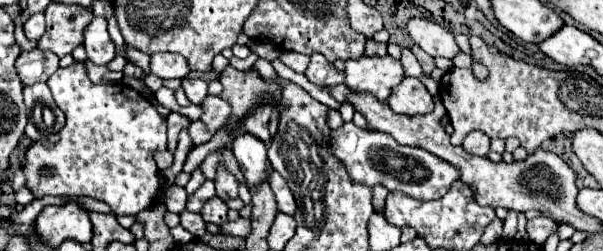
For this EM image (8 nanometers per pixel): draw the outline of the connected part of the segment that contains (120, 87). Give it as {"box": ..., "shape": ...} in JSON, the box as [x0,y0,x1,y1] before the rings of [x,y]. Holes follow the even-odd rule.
{"box":[23,63,167,215],"shape":[[[85,63],[57,69],[47,85],[67,123],[49,141],[35,141],[27,149],[23,165],[25,187],[37,199],[45,195],[93,197],[107,203],[115,215],[137,215],[147,209],[161,193],[153,151],[167,145],[165,117],[141,93],[123,83],[91,83]],[[45,163],[53,169],[49,177],[39,173]]]}

